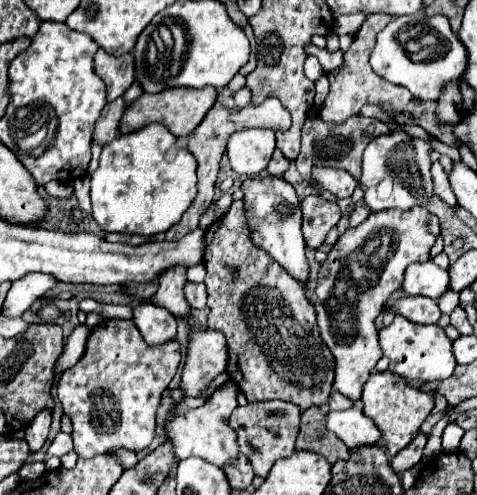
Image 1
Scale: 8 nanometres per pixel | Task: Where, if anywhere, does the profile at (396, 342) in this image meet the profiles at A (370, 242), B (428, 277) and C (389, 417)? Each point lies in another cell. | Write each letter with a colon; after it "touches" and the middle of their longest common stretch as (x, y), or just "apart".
A: touches (379, 343)
B: apart
C: touches (396, 373)

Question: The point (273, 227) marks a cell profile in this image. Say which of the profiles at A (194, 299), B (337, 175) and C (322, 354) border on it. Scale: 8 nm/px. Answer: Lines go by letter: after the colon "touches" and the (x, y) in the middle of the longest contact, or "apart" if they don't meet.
A: apart
B: apart
C: touches (266, 251)

